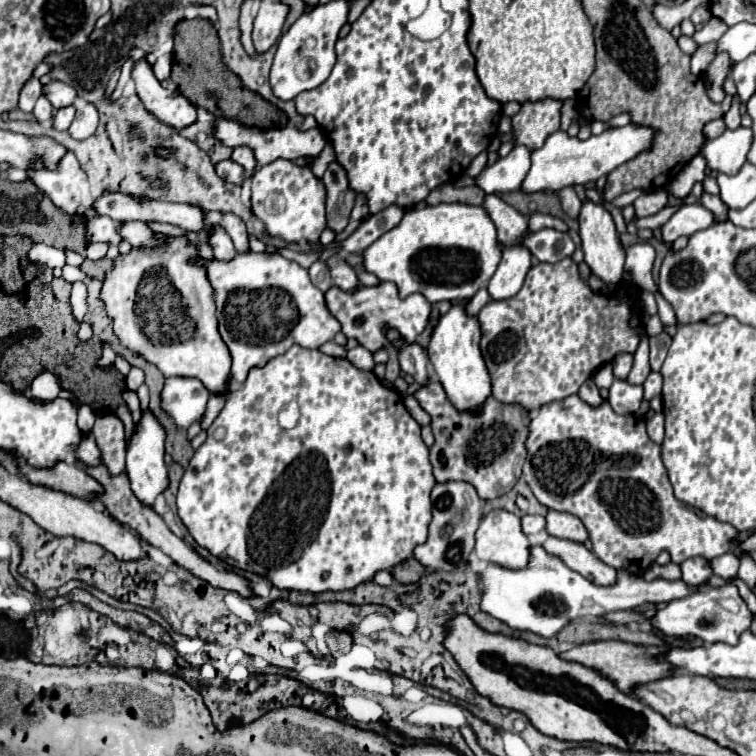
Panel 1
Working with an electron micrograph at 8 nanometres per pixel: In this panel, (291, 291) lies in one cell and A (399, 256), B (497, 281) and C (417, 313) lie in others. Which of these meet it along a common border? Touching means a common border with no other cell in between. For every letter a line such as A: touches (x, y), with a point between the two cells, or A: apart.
A: apart
B: apart
C: touches (330, 313)

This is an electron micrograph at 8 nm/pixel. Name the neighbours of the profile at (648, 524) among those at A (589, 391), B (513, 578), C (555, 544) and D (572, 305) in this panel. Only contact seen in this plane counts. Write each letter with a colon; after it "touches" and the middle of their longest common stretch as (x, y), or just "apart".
A: touches (588, 403)
B: touches (630, 572)
C: touches (600, 559)
D: touches (555, 400)

